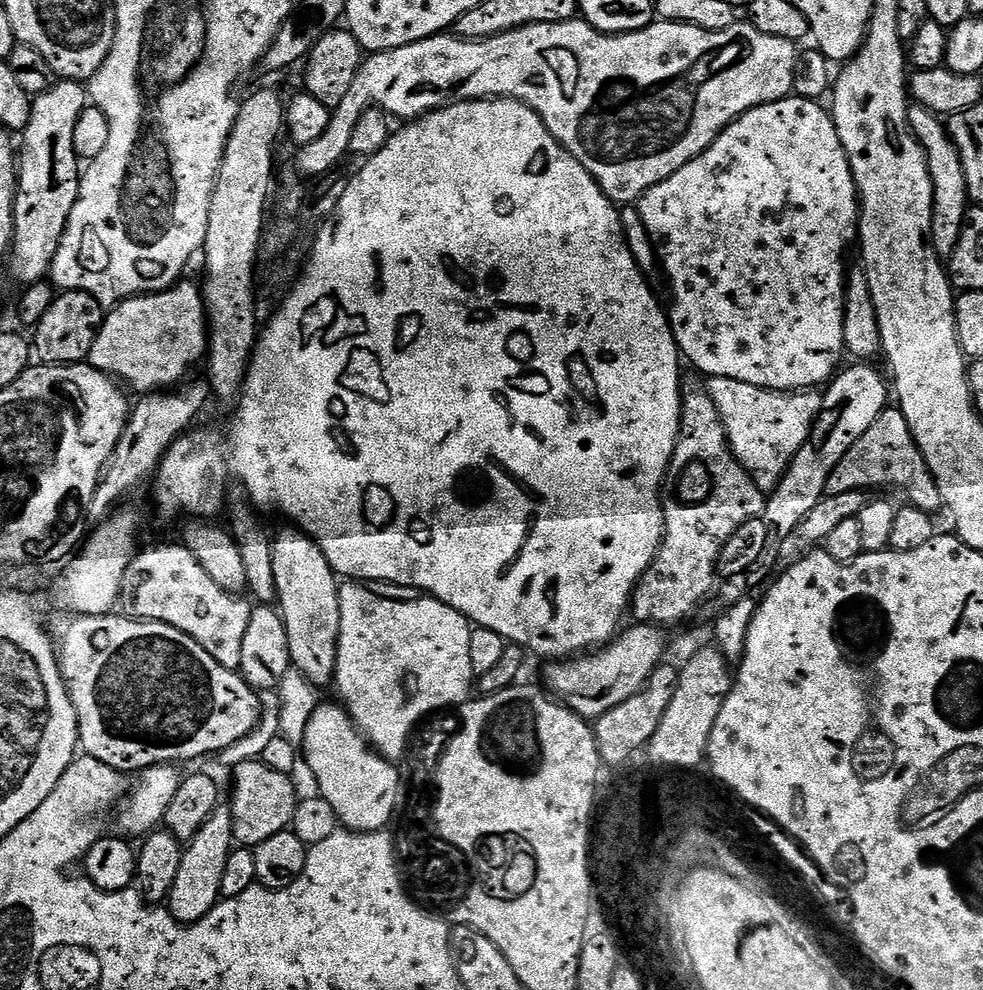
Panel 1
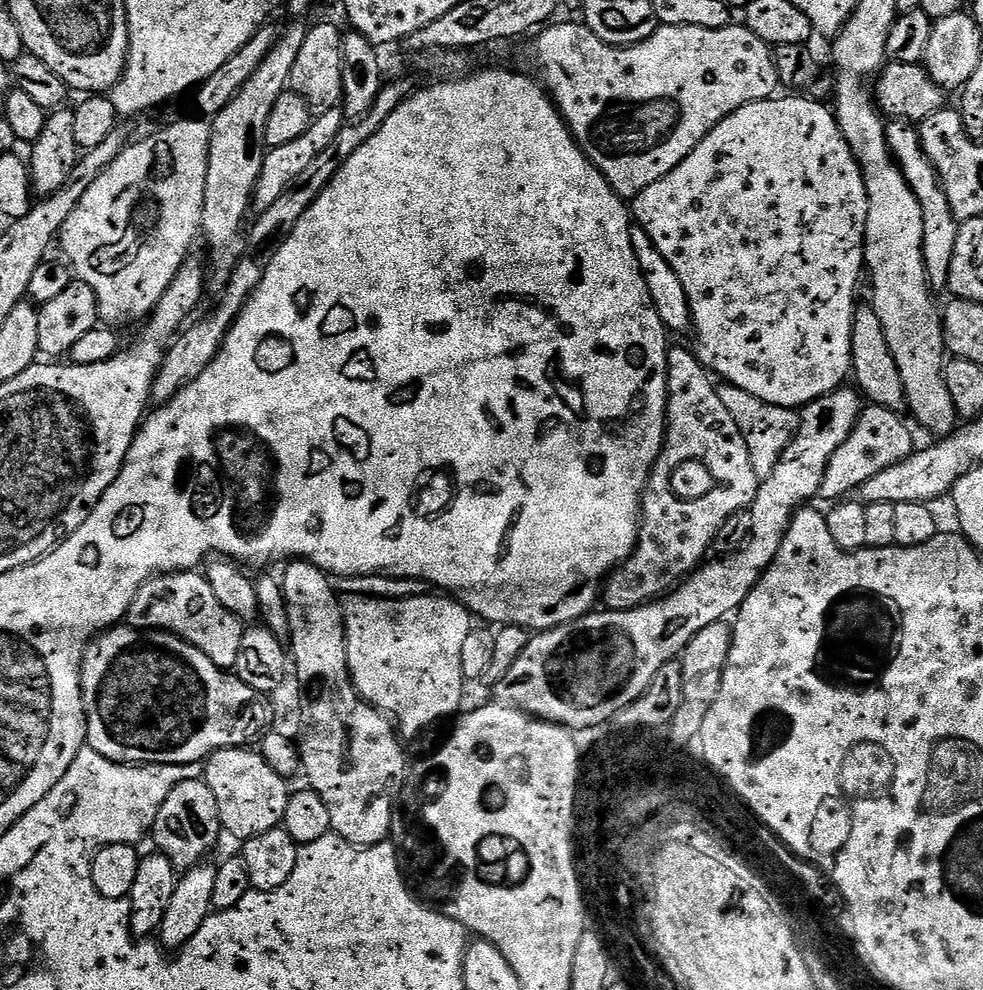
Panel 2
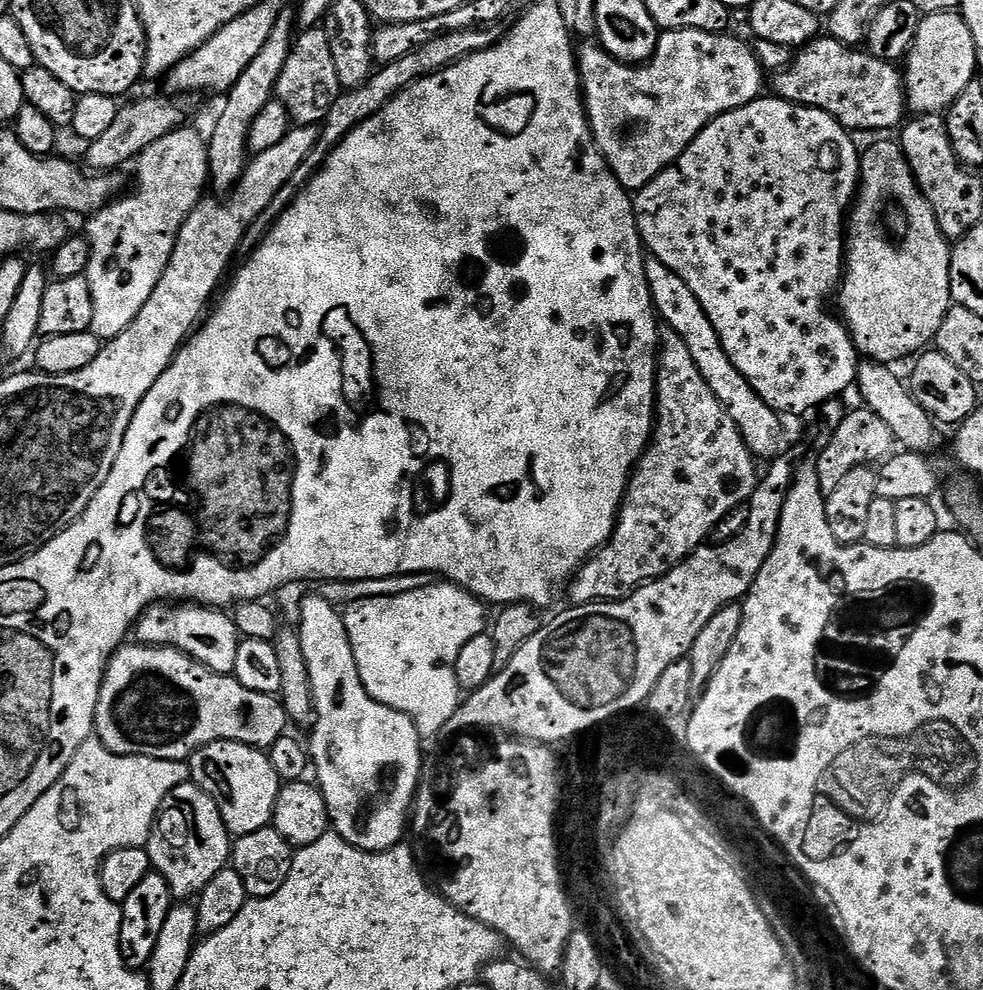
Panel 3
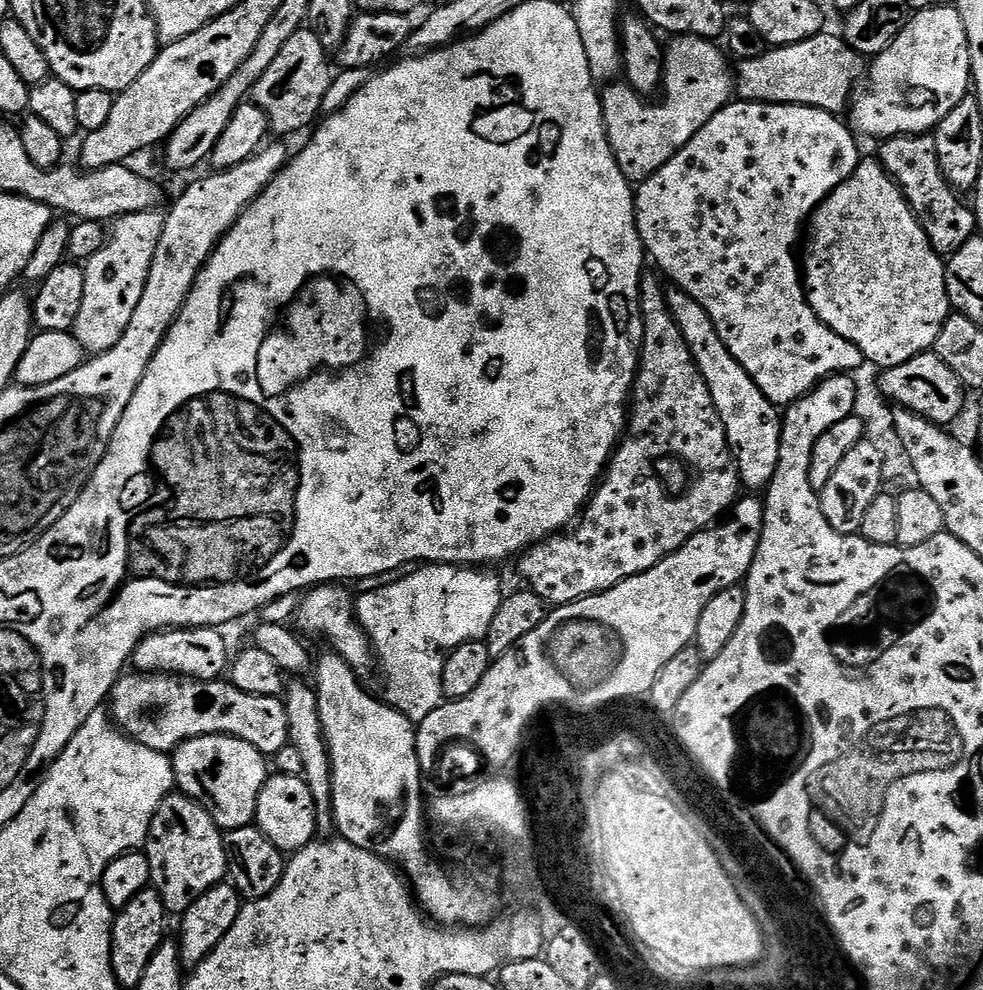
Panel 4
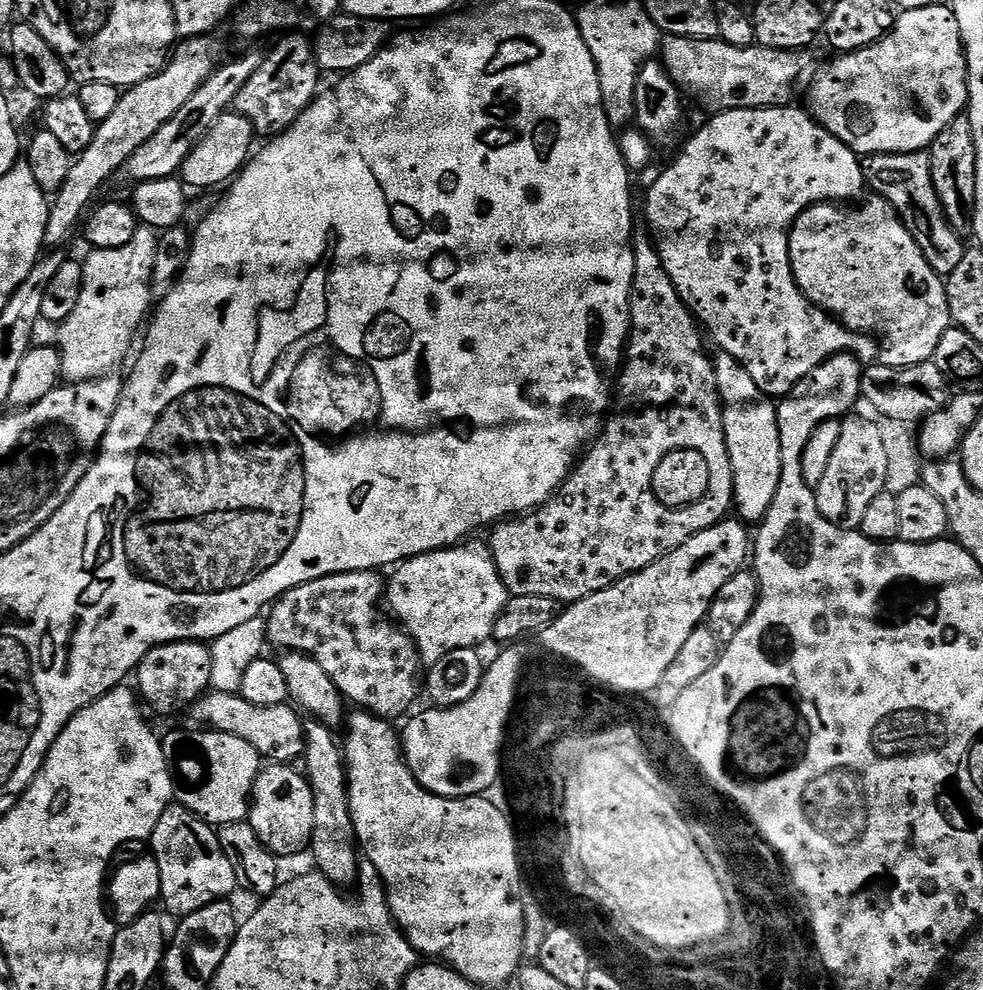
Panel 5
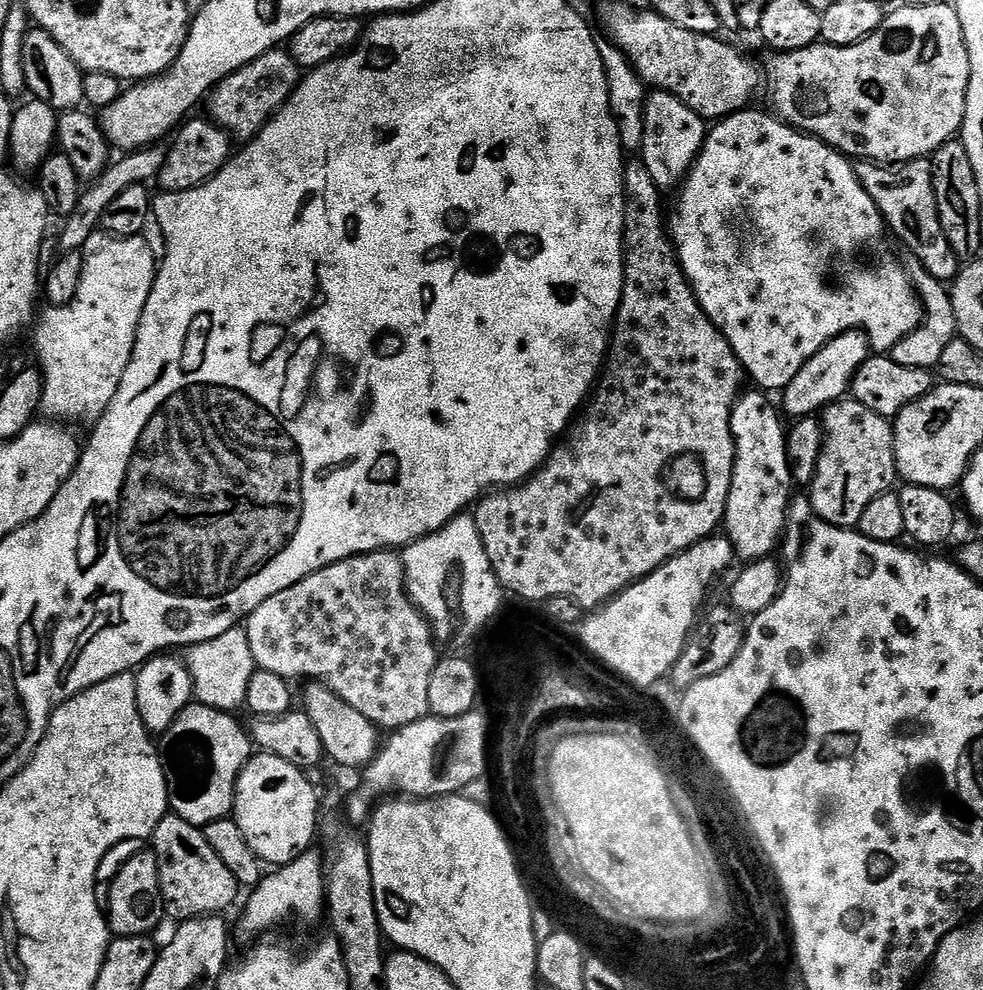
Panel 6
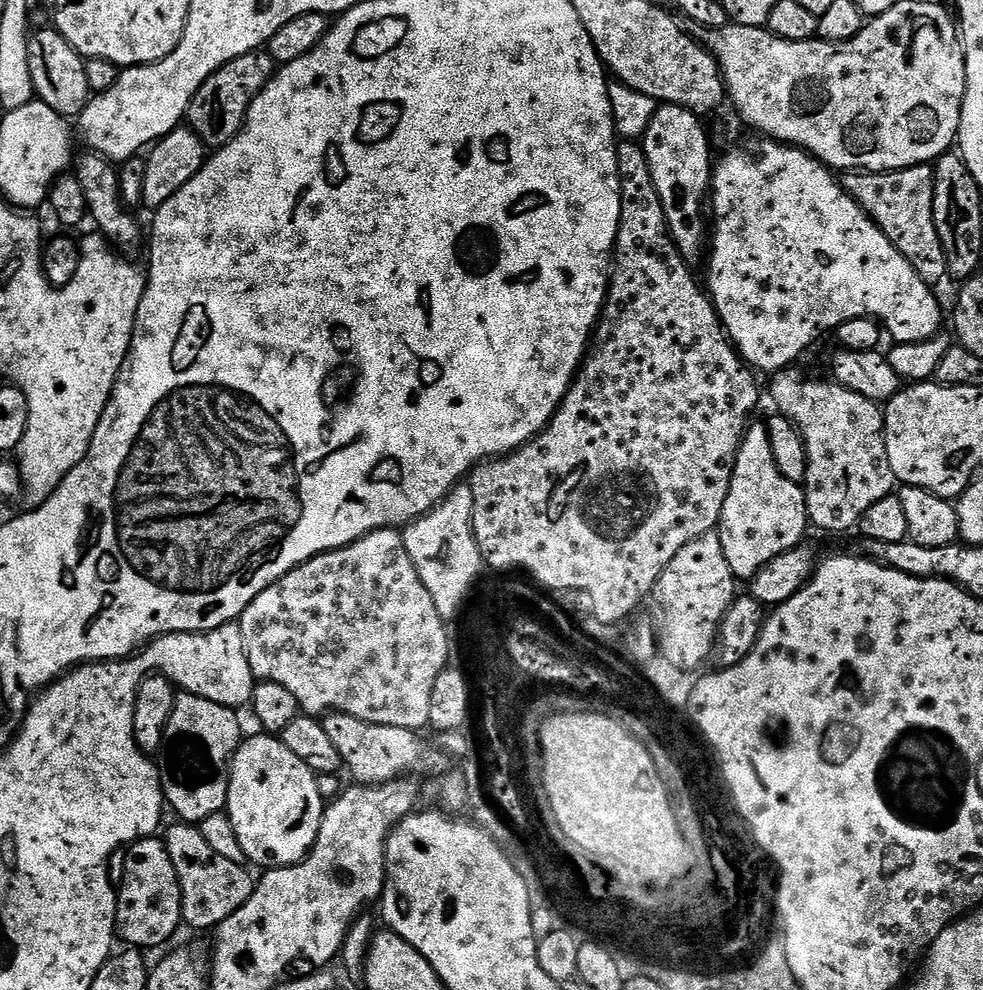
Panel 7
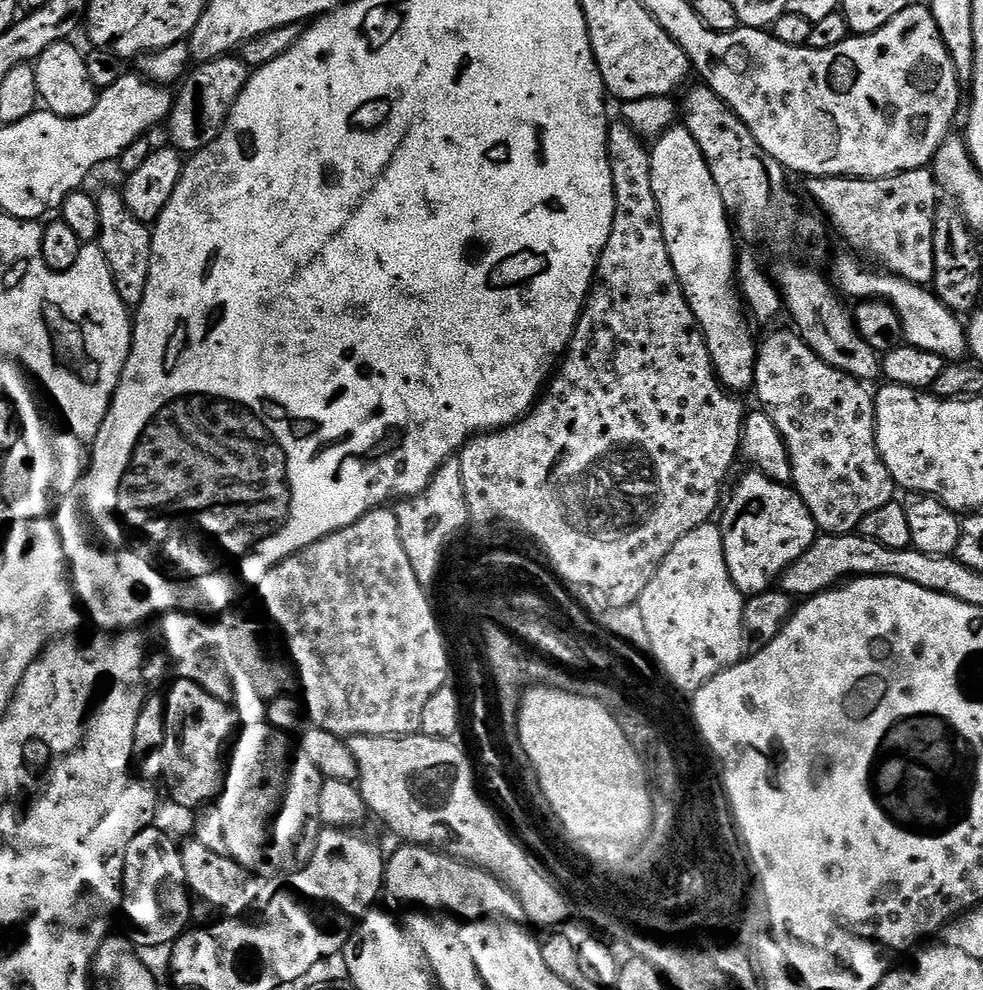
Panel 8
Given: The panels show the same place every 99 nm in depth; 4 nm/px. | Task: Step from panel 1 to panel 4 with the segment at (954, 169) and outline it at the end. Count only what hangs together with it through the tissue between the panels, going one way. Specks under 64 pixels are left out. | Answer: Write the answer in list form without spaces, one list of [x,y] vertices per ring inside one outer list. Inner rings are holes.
[[[861,159],[860,164],[854,170],[854,174],[850,174],[850,178],[846,178],[846,182],[842,182],[842,186],[834,189],[825,200],[817,203],[807,221],[806,236],[807,239],[808,236],[812,239],[808,244],[808,249],[805,252],[803,249],[802,252],[802,283],[808,304],[814,310],[814,314],[818,314],[822,323],[830,326],[830,330],[834,330],[834,334],[846,338],[846,342],[854,342],[854,346],[858,346],[858,350],[862,350],[864,359],[869,365],[877,364],[877,369],[880,370],[902,366],[902,362],[910,362],[910,358],[935,349],[938,334],[950,315],[950,305],[946,294],[946,274],[944,273],[946,260],[945,257],[938,255],[934,246],[930,246],[930,238],[926,238],[926,230],[920,223],[920,217],[916,215],[916,211],[910,206],[910,202],[906,202],[902,190],[892,181],[892,175],[881,166],[879,159]]]

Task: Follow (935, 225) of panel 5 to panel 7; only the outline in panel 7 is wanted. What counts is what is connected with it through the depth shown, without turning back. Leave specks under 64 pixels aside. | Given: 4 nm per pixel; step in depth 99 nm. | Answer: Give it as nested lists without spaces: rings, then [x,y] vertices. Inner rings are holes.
[[[926,164],[903,168],[900,172],[866,172],[852,170],[843,177],[842,185],[866,210],[868,217],[880,227],[882,234],[918,270],[928,284],[939,286],[948,276],[946,252],[939,241],[934,222],[935,182],[933,169]]]

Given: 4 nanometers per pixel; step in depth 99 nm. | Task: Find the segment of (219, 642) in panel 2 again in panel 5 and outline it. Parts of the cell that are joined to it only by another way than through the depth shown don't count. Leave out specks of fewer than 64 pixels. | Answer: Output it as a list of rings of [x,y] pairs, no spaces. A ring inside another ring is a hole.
[[[177,640],[174,644],[160,644],[147,652],[140,665],[136,667],[134,681],[136,680],[137,685],[135,684],[135,687],[138,689],[143,703],[145,700],[154,711],[180,712],[187,704],[188,707],[195,705],[196,701],[209,691],[210,676],[212,675],[211,661],[212,649],[207,643],[198,640]]]

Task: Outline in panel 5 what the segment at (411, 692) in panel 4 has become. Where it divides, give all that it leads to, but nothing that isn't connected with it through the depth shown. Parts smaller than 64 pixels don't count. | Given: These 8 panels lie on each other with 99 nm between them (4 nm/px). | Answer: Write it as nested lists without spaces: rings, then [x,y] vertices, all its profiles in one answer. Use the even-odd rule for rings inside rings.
[[[472,538],[453,548],[443,548],[437,552],[427,552],[395,565],[386,580],[386,608],[391,619],[399,624],[416,644],[421,661],[429,665],[437,664],[450,650],[476,648],[483,640],[493,639],[492,631],[498,614],[504,608],[510,595],[508,587],[496,573],[496,563],[491,547],[480,538]]]

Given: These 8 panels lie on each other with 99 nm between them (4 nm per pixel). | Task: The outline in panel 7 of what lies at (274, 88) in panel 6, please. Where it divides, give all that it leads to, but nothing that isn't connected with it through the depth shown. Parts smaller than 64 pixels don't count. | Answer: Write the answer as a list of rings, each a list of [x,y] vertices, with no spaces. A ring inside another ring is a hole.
[[[264,50],[226,62],[226,66],[210,74],[210,78],[206,78],[202,86],[198,86],[198,94],[194,94],[188,107],[187,127],[202,141],[205,149],[225,148],[240,132],[248,107],[252,105],[256,95],[268,85],[273,75],[273,62]]]

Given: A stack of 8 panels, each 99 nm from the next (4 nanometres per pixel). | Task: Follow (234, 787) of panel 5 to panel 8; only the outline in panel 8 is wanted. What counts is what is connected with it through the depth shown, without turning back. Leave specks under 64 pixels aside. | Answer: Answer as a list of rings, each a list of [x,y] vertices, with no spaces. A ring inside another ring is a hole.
[[[176,678],[173,681],[164,696],[166,742],[162,750],[163,779],[168,780],[172,800],[178,807],[199,810],[211,805],[224,790],[224,755],[238,728],[237,713],[214,698],[214,694],[202,690],[202,686],[193,680]]]

